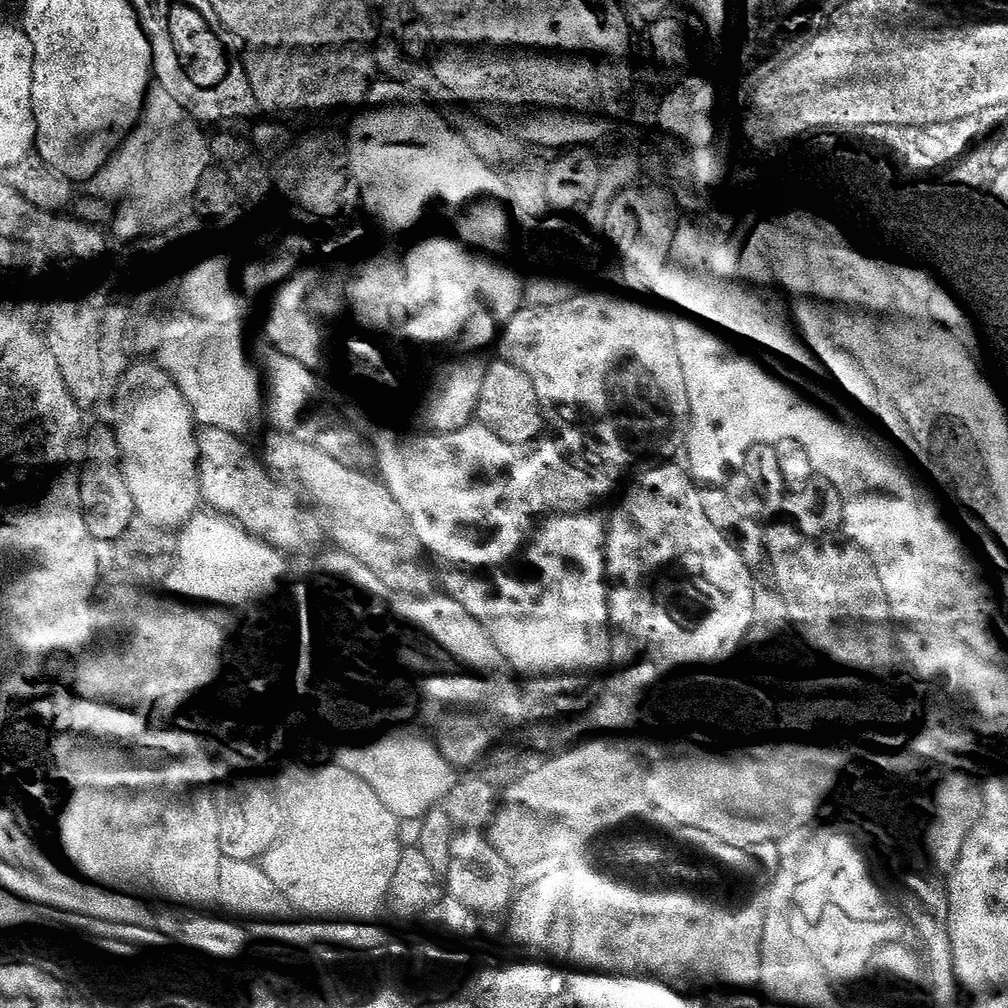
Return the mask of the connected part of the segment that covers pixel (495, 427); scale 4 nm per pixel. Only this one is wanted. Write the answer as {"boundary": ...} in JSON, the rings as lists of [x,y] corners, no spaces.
{"boundary":[[[490,358],[478,374],[478,382],[468,403],[470,418],[489,436],[503,440],[516,440],[525,436],[538,420],[538,397],[527,373],[511,360]]]}

